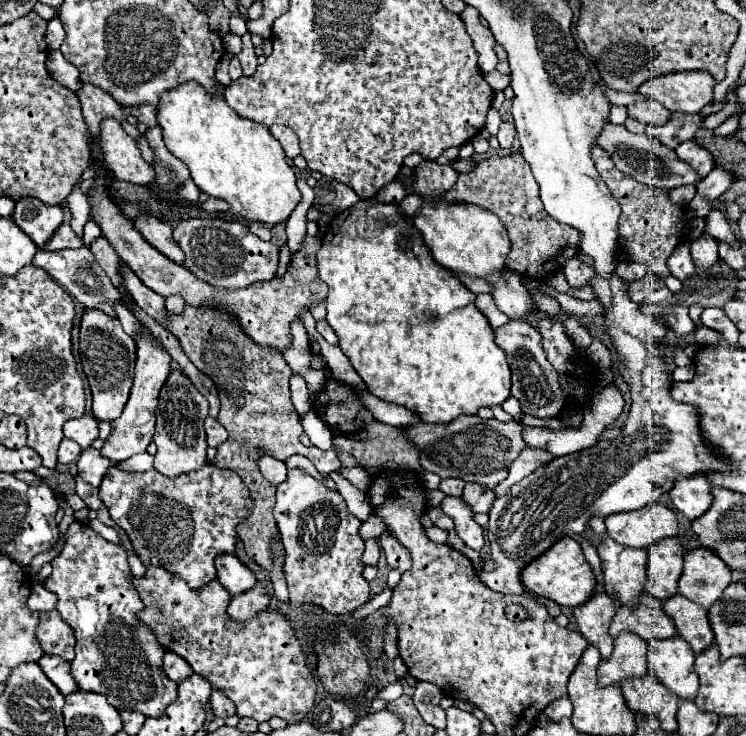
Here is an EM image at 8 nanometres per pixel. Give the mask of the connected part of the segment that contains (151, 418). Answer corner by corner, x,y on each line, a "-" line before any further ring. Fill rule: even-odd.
144,328
144,336
140,336
136,340
136,354
138,354
138,360
136,360
136,368
134,368
134,386
130,390
130,398
128,398
120,418
112,422
112,432
102,448
102,456
106,456
112,462
120,462
120,460
126,460
138,452
144,452
148,448
148,444
152,442
158,392
170,374
170,360
172,358
164,350
164,346
146,328

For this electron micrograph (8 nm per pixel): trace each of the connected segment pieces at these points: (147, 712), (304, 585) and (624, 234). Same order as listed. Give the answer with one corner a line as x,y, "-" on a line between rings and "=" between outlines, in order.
72,522
66,534
66,544
60,556
52,560
52,574
48,576
44,586
58,596
56,610
60,612
62,620
74,630
76,658
72,660
72,676
80,690
104,694
108,702
118,710
136,710
144,716
154,718
164,714
166,706
176,700
178,684
172,682
162,670
162,658
166,650
160,646
152,630
144,626
136,616
144,608
144,604
132,586
132,572
128,566
126,548
106,542
82,522
=
288,470
288,478
276,486
274,518
276,518
280,538
282,538
284,550
286,550
284,574
286,574
286,584
290,590
290,608
292,610
300,610
304,604
314,602
316,606
324,608
326,612
330,612
334,616
342,616
342,614
350,614
354,608
358,608
370,600
370,584
362,576
364,564
360,562
362,552
364,552
364,540
360,538
358,530
360,530
362,522
348,512
346,500
340,496
340,492
328,490
316,478
308,476
302,470
=
602,148
592,150
592,160
596,168
600,168
600,176
610,188
612,196
622,206
622,214
618,220
618,230
620,230
618,244
620,244
622,254
626,256
626,260
642,262
648,272
654,272
658,276
668,274
670,270
666,266
666,260
674,252
674,248
680,244
680,240
684,238
684,226
680,226
684,220
682,206
672,204
666,190
654,190
622,174

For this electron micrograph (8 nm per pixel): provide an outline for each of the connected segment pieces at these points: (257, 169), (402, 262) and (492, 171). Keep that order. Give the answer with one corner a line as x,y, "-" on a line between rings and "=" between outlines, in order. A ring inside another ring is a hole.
184,82
174,90
166,90
160,94
156,118
166,148
188,166
190,178
200,192
226,200
236,216
246,222
276,226
286,222
298,206
300,190
296,176
278,140
264,124
236,114
218,90
202,90
196,82
=
360,200
356,206
340,212
322,238
318,274
330,290
326,320
338,336
340,350
372,396
408,408
426,424
452,422
462,414
476,414
482,406
498,406
510,396
506,356
494,344
494,332
486,316
474,306
476,296
456,276
434,262
422,234
400,214
396,204
368,204
-
446,314
450,314
450,322
426,326
=
520,152
512,156
494,156
490,160
482,160
474,172
460,174
456,186
444,194
444,200
470,202
494,212
502,220
512,242
506,266
522,276
544,280
544,276
552,276
554,272
562,270
568,258
578,254
578,230
556,222
544,212
544,206
538,196
538,184

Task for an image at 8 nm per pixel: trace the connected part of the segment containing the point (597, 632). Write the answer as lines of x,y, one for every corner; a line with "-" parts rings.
594,592
588,602
574,608
574,620
580,628
580,634
600,650
602,658
610,658
612,654
612,638
608,628
618,608
620,602
606,592

